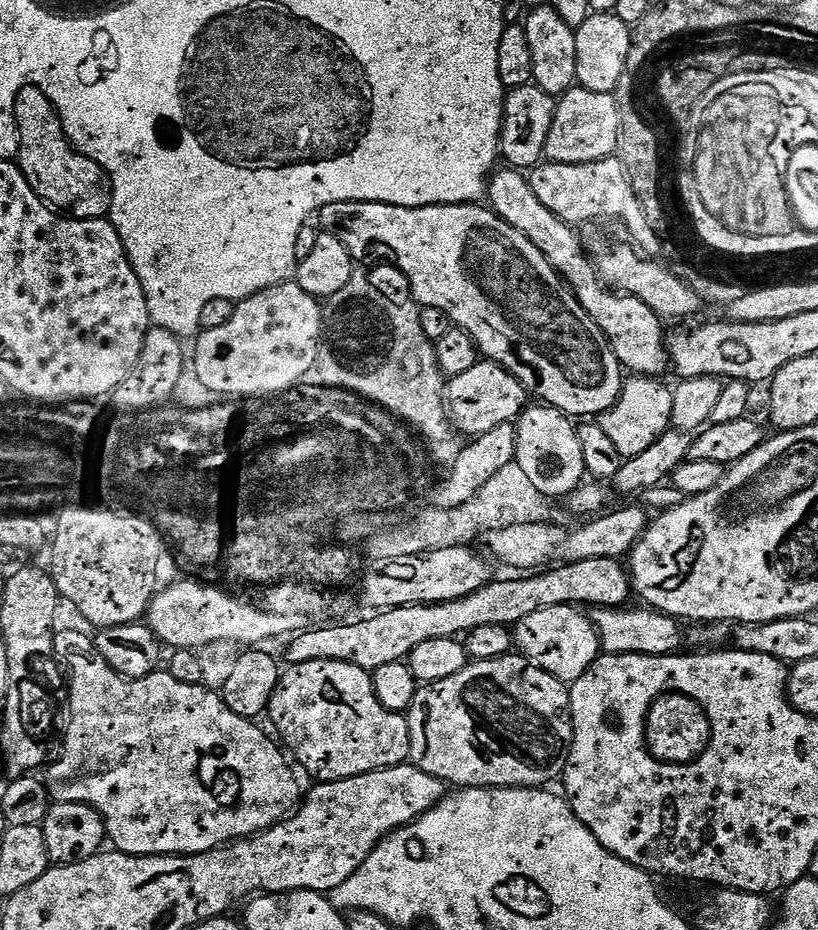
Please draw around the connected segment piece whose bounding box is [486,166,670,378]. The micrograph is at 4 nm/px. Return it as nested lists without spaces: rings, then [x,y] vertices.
[[[501,167],[493,171],[486,193],[487,203],[496,215],[501,216],[518,234],[526,234],[534,246],[542,250],[542,254],[554,266],[556,271],[564,277],[576,301],[594,318],[598,330],[608,339],[612,352],[620,359],[621,365],[629,373],[637,376],[663,377],[664,371],[669,371],[670,361],[668,350],[664,347],[666,328],[663,328],[662,317],[657,312],[650,310],[646,302],[642,302],[633,296],[625,296],[619,292],[613,292],[607,284],[601,280],[596,272],[596,265],[591,259],[584,257],[584,248],[576,237],[577,229],[565,220],[559,220],[530,190],[530,182],[523,171]]]

